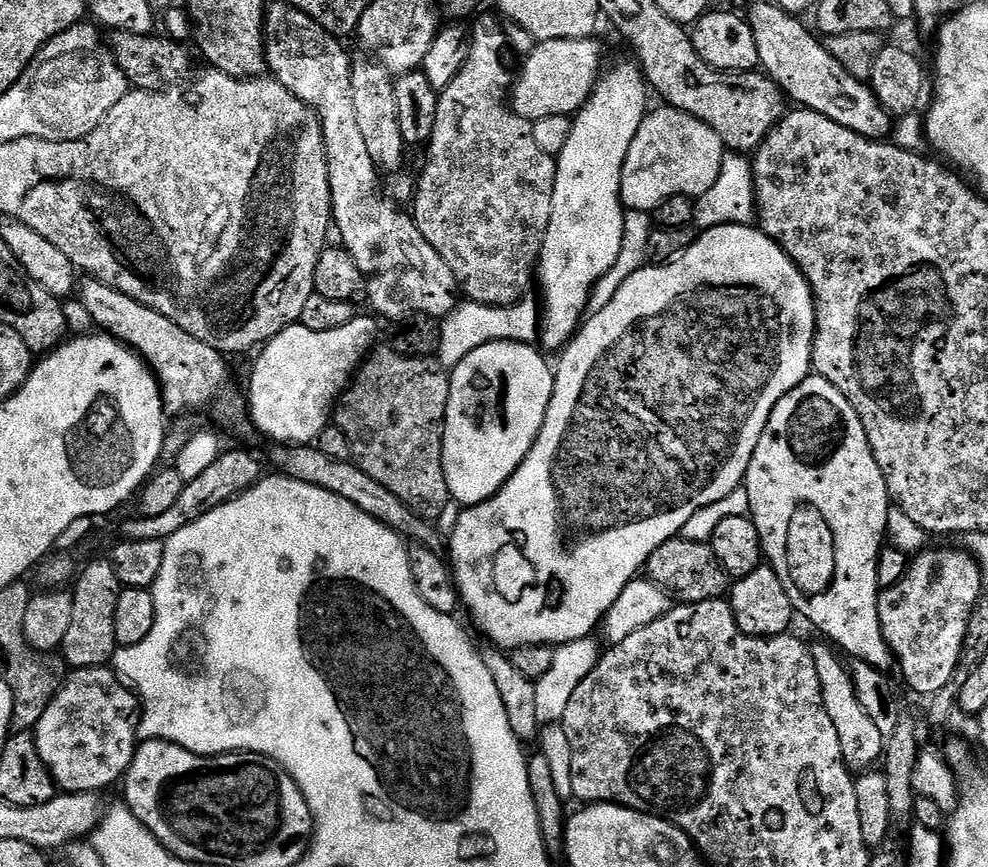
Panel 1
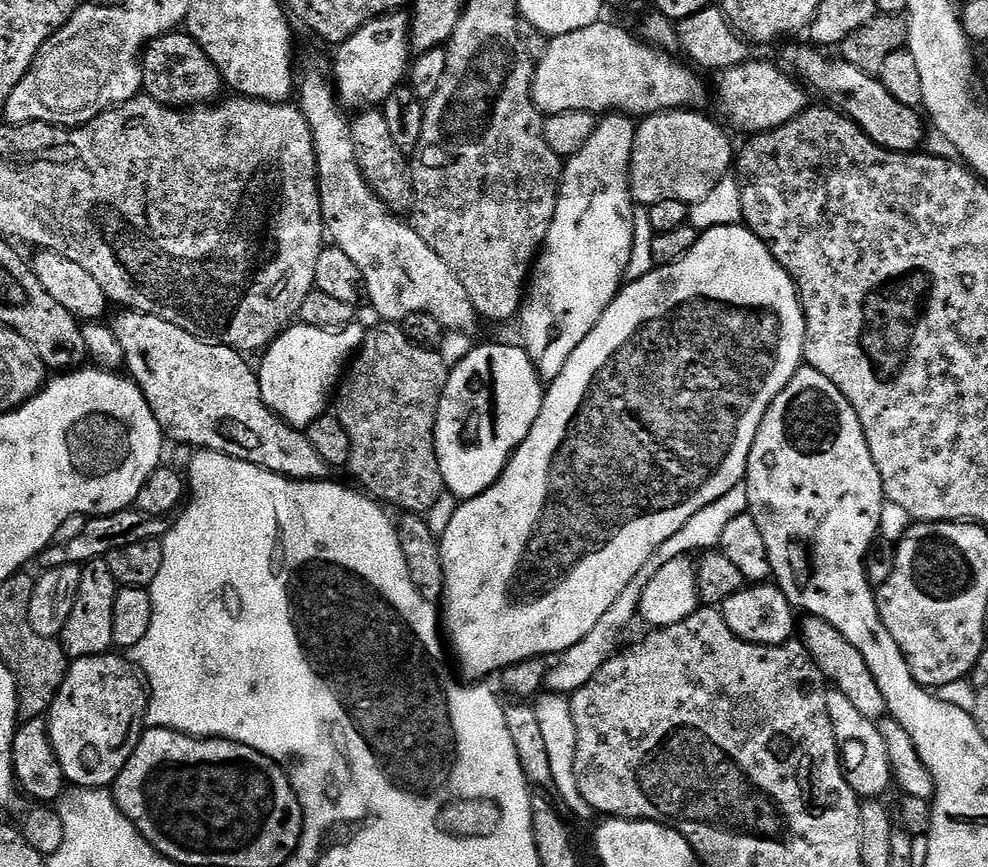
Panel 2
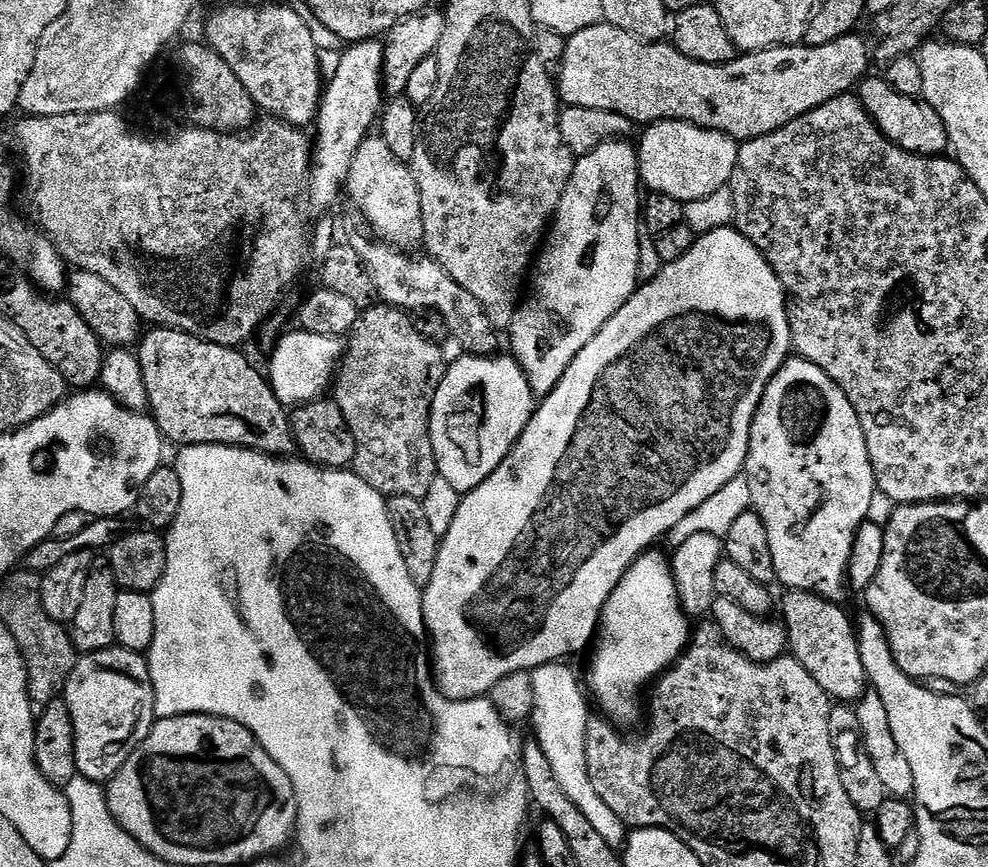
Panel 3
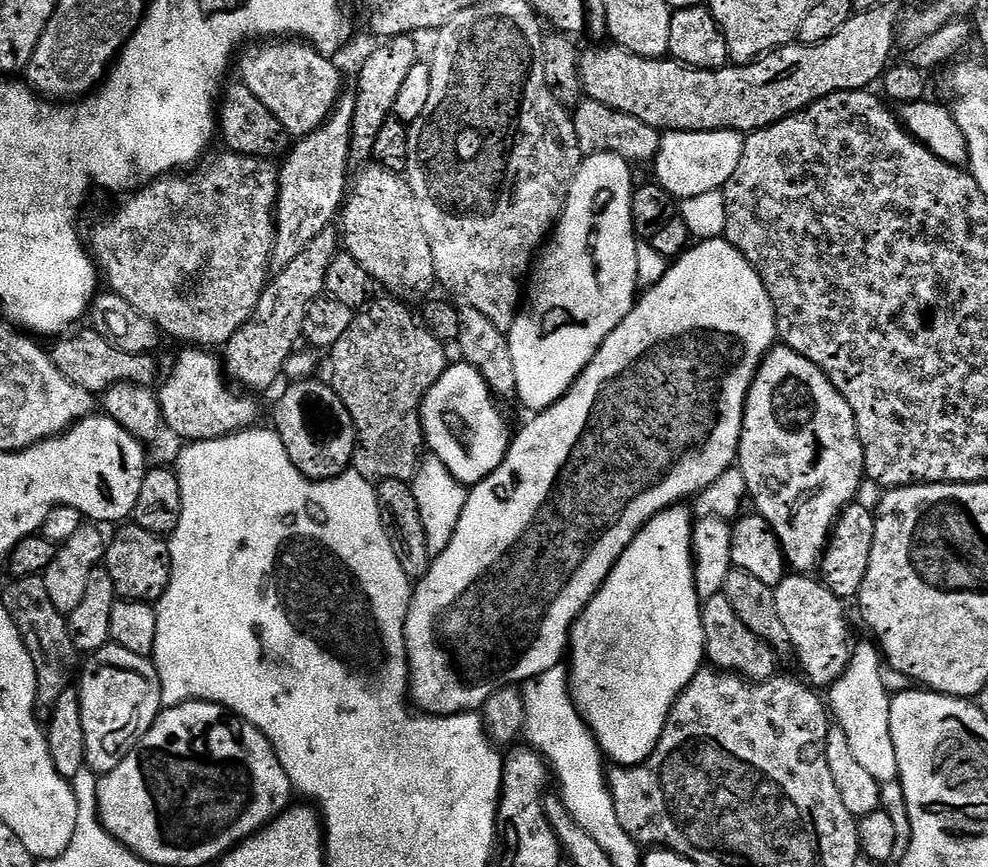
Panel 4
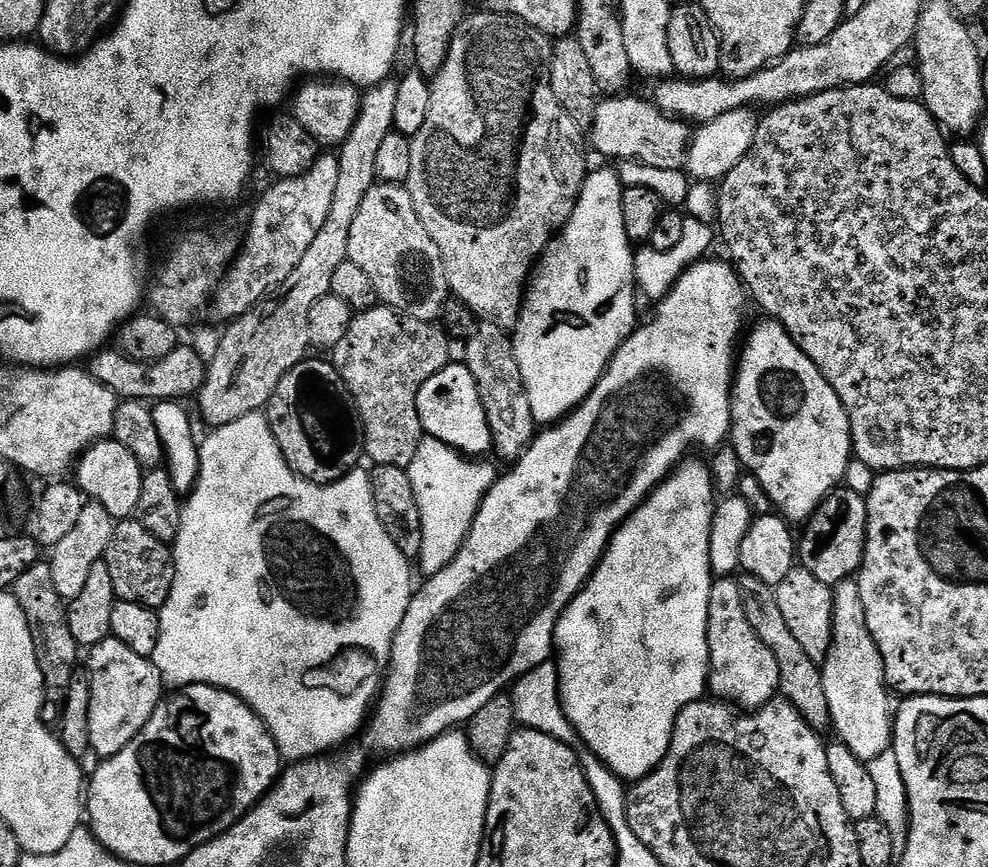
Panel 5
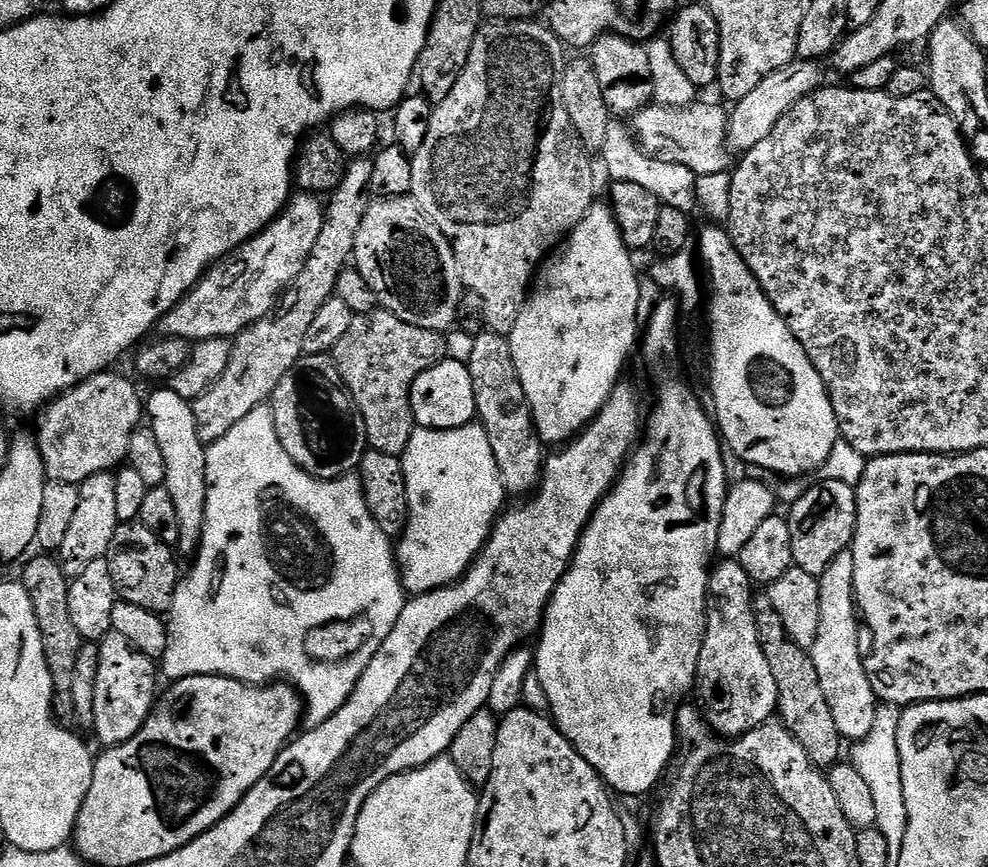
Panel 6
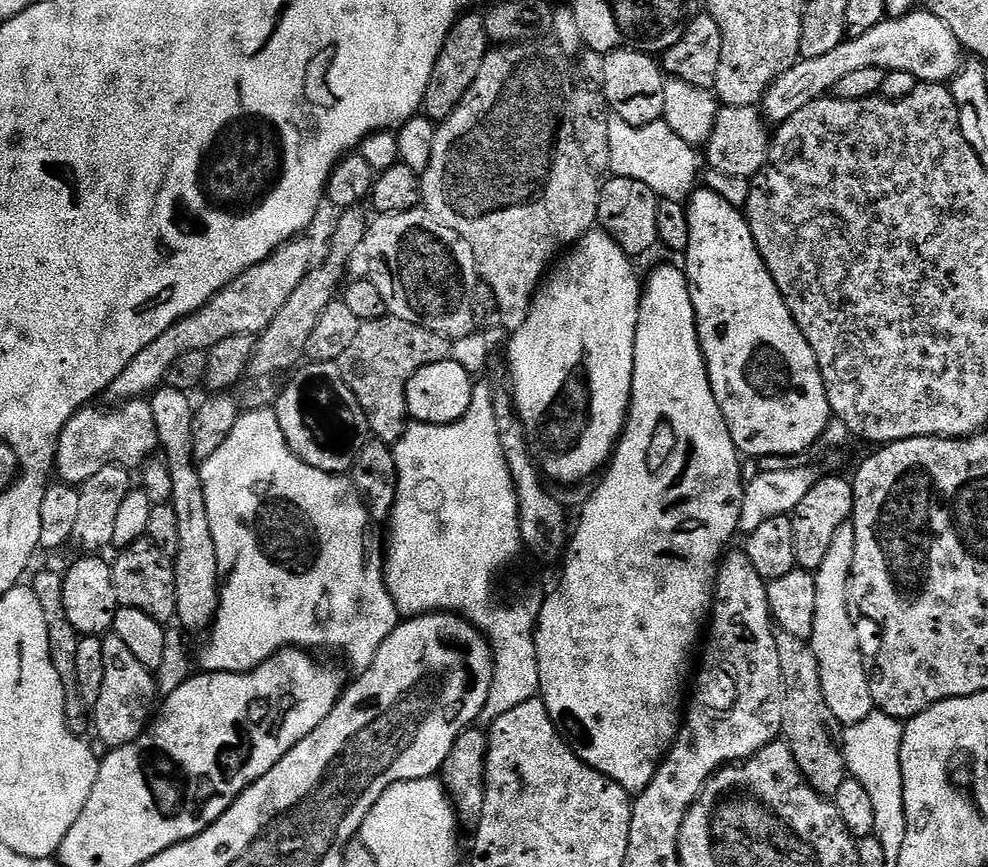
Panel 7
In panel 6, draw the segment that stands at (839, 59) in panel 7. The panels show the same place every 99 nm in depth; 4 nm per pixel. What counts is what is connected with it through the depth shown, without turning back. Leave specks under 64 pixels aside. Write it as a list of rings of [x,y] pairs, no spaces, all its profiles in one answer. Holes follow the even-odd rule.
[[[797,58],[792,63],[774,70],[774,74],[762,78],[762,82],[758,82],[758,87],[750,90],[746,98],[735,101],[733,108],[736,109],[731,109],[728,118],[729,149],[743,154],[749,152],[754,146],[758,146],[758,142],[762,142],[762,138],[766,138],[766,134],[770,134],[770,130],[778,126],[786,110],[793,108],[798,101],[806,98],[825,83],[824,72],[820,67],[817,61]]]

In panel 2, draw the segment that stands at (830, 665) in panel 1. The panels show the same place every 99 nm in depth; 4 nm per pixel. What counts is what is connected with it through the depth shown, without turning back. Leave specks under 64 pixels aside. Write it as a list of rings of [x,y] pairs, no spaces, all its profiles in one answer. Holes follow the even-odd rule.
[[[835,690],[829,691],[826,698],[826,710],[830,714],[830,722],[834,726],[836,749],[840,751],[840,765],[844,767],[844,777],[854,790],[857,798],[880,798],[884,791],[893,787],[892,763],[886,754],[886,744],[880,733],[879,723],[866,714],[861,714],[846,698],[846,694]]]

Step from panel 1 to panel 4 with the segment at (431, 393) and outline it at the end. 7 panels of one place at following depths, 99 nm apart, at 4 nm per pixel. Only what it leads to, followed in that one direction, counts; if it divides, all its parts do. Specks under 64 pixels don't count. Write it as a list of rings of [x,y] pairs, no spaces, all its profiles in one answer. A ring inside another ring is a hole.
[[[387,298],[388,300],[373,299],[363,310],[357,311],[350,322],[350,330],[346,330],[346,334],[342,334],[342,338],[338,338],[338,342],[334,342],[334,346],[330,350],[332,356],[332,377],[330,383],[332,388],[338,394],[338,398],[342,398],[342,402],[346,406],[346,410],[350,410],[350,418],[356,427],[357,446],[354,450],[354,458],[352,459],[352,468],[362,478],[379,482],[382,480],[407,480],[411,481],[415,477],[416,469],[420,467],[422,453],[425,451],[424,427],[420,421],[420,408],[424,405],[424,399],[428,391],[434,386],[434,382],[438,382],[438,378],[442,378],[442,374],[450,365],[443,353],[444,345],[438,338],[434,338],[434,334],[430,334],[425,330],[423,323],[411,312],[407,303],[401,302],[396,298]]]

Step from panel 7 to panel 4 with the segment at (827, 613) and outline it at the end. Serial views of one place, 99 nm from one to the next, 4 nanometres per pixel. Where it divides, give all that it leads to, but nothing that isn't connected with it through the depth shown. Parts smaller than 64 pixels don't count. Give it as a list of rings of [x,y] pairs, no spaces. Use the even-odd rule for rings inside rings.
[[[875,643],[860,644],[851,649],[844,673],[827,689],[826,704],[835,723],[846,734],[854,758],[882,786],[897,783],[900,771],[894,754],[894,738],[890,738],[890,706],[892,696],[882,686],[880,665],[882,653]]]

